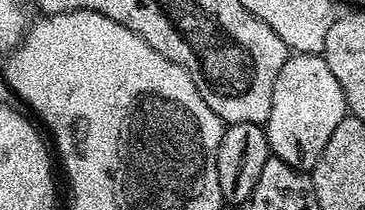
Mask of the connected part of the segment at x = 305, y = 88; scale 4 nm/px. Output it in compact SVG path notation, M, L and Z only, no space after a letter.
M294 53L287 56L280 75L276 75L276 87L272 87L272 111L264 122L266 138L271 154L279 157L288 167L303 171L313 170L320 159L332 131L340 119L348 116L344 91L332 75L325 56L316 53Z

